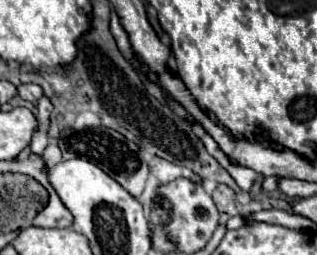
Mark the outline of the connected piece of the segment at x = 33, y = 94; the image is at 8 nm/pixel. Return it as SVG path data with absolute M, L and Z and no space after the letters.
M19 85L19 87L17 87L17 95L19 95L21 99L25 99L25 101L35 103L35 101L41 99L43 91L41 91L39 85Z

